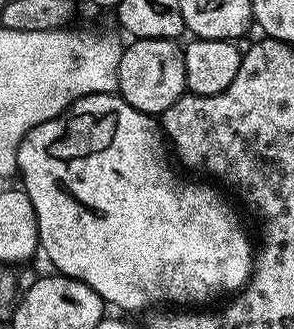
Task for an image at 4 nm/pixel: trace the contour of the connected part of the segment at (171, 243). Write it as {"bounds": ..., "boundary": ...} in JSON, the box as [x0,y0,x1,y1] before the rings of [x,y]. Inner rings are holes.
{"bounds":[17,94,253,312],"boundary":[[[118,94],[90,95],[79,99],[62,115],[37,125],[19,146],[17,161],[19,162],[18,178],[23,178],[22,190],[26,191],[29,201],[33,201],[42,254],[47,254],[48,261],[55,266],[52,268],[58,274],[67,275],[71,279],[89,285],[89,289],[93,289],[103,298],[104,304],[111,306],[112,303],[123,311],[144,310],[143,312],[146,312],[160,305],[170,305],[175,309],[195,309],[200,305],[214,304],[211,303],[214,299],[222,300],[224,297],[234,296],[246,287],[253,270],[253,243],[252,240],[251,243],[247,240],[247,231],[243,228],[238,213],[227,204],[226,197],[222,195],[224,192],[218,186],[210,182],[198,183],[195,179],[175,175],[176,164],[173,162],[173,151],[167,136],[163,134],[160,120],[133,109],[133,105],[119,98]]]}

